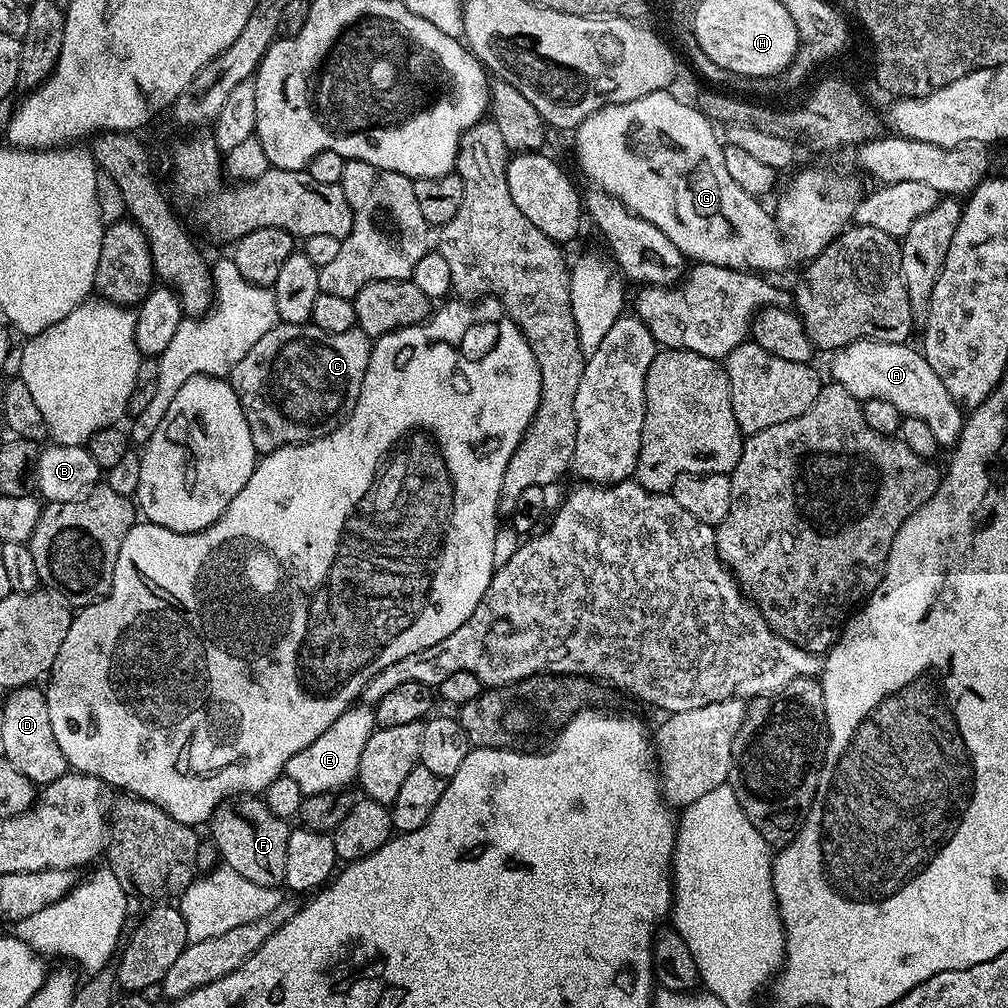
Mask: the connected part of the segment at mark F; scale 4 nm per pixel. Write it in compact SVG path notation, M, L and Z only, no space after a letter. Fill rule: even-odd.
M241 794L225 800L212 812L210 827L211 843L227 867L238 870L238 874L249 882L258 882L258 886L280 888L283 885L290 824L275 816L263 799L252 794Z

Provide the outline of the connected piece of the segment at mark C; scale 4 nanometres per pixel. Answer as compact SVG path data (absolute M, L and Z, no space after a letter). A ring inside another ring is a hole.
M312 322L278 323L268 334L263 334L230 373L230 383L246 414L250 438L254 438L257 453L267 454L287 444L305 444L333 432L356 405L362 382L366 378L372 346L373 341L358 327L341 333L328 333Z

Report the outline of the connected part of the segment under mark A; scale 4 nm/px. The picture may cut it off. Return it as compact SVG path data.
M855 340L833 355L836 357L832 360L831 379L846 386L846 390L850 390L850 394L861 402L874 398L894 402L901 417L922 418L941 446L955 446L964 429L965 413L954 402L954 398L950 398L946 386L942 386L942 378L934 374L923 351L916 349L915 352L912 347L911 343L887 344L877 340Z

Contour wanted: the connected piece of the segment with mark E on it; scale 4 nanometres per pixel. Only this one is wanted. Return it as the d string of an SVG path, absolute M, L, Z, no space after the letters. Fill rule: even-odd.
M358 702L347 708L342 718L337 718L320 737L290 758L285 775L294 779L305 796L310 794L341 791L356 780L359 759L363 747L370 742L370 736L378 728L376 710L373 705Z

